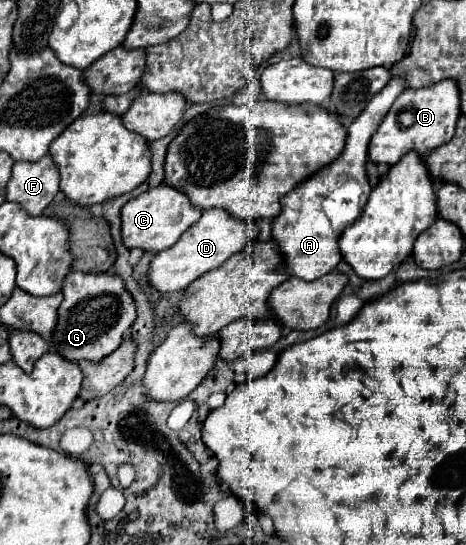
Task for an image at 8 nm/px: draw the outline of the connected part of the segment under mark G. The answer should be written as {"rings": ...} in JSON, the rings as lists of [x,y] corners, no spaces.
{"rings":[[[72,271],[64,281],[64,301],[54,329],[56,353],[70,361],[98,361],[116,351],[136,319],[136,303],[120,275]]]}

